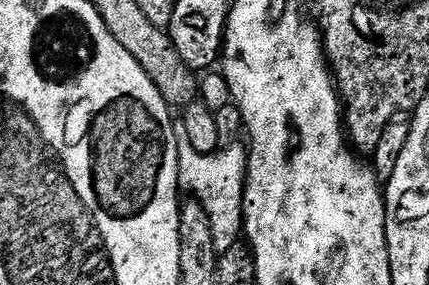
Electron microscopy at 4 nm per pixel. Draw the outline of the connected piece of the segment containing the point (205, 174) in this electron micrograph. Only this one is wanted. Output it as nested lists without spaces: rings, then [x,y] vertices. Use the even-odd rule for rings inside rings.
[[[222,149],[202,155],[194,153],[194,167],[185,168],[184,183],[190,187],[191,193],[201,202],[203,209],[210,216],[213,247],[218,253],[231,250],[241,240],[243,223],[243,191],[245,189],[246,165],[249,152],[242,149]]]

